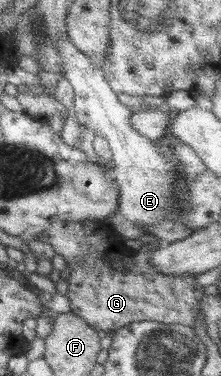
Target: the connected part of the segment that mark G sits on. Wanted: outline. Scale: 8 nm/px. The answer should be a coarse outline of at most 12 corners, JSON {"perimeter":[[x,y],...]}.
{"perimeter":[[104,222],[39,240],[71,267],[73,313],[116,332],[196,327],[204,288],[167,275]]}

